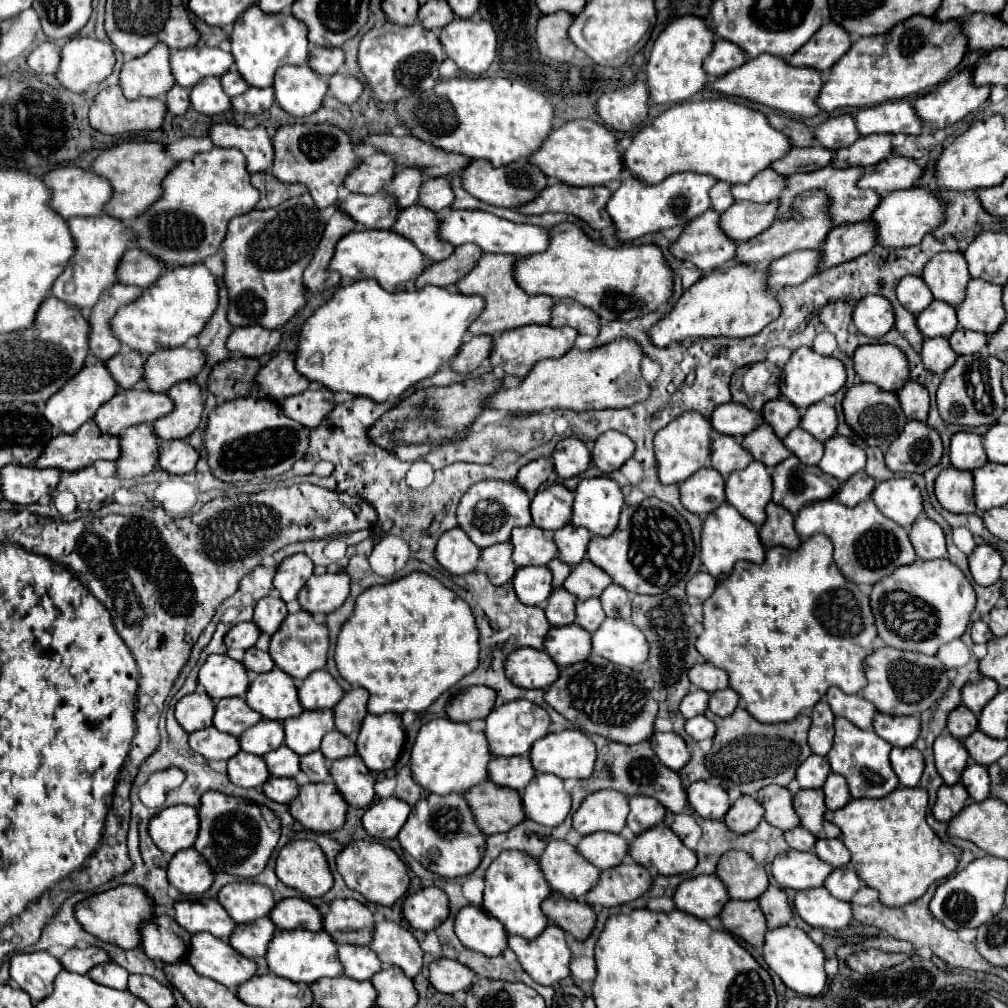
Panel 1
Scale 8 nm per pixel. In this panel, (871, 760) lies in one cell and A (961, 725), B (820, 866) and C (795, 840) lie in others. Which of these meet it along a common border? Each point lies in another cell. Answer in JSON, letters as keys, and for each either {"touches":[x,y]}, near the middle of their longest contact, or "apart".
{"A":"apart","B":"apart","C":"apart"}

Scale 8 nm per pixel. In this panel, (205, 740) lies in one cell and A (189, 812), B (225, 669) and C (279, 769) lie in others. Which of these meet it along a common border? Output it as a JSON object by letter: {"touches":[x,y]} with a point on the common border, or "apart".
{"A":"apart","B":"apart","C":"apart"}

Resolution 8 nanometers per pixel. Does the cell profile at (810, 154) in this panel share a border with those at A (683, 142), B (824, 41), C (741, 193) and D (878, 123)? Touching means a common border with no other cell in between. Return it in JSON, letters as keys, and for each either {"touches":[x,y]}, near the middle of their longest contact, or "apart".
{"A":{"touches":[780,157]},"B":"apart","C":{"touches":[777,172]},"D":"apart"}

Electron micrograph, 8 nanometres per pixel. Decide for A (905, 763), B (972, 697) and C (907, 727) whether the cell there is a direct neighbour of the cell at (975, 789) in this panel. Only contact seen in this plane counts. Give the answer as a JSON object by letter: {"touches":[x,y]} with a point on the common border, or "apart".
{"A":"apart","B":"apart","C":"apart"}

